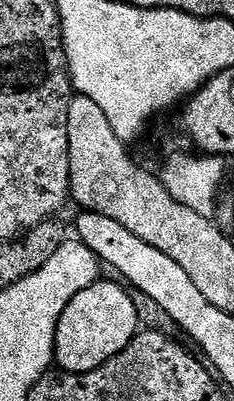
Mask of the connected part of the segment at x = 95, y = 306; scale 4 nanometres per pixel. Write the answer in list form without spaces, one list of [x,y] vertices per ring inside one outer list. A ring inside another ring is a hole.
[[[107,278],[91,284],[86,290],[74,294],[70,306],[62,310],[62,318],[56,323],[56,355],[54,364],[61,372],[89,372],[102,362],[110,362],[114,354],[126,350],[126,346],[141,327],[132,292],[123,283],[111,284]]]

